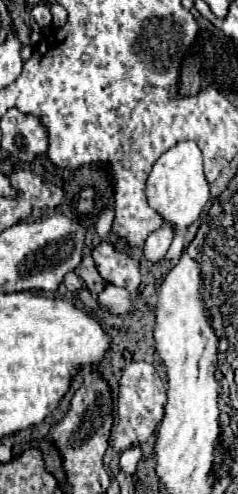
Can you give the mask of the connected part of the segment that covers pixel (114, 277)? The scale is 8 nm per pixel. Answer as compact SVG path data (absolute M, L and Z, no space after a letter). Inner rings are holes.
M101 243L97 247L95 263L97 263L99 275L107 283L113 283L117 287L125 287L127 291L137 291L139 281L141 281L141 273L139 273L139 265L133 259L129 249L117 251L109 243Z

